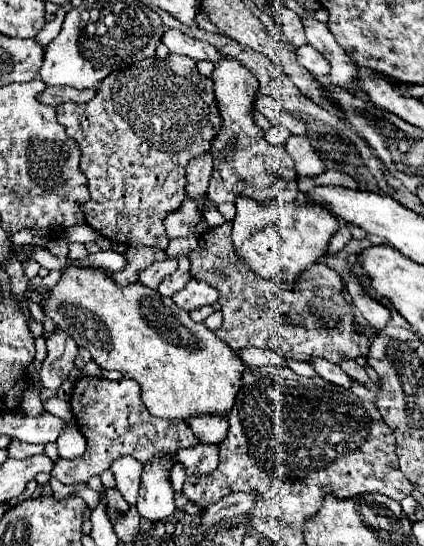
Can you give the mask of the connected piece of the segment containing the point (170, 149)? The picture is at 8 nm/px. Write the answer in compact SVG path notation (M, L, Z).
M170 54L164 60L146 58L126 70L106 76L98 84L98 94L90 102L64 102L56 112L66 134L70 134L82 150L80 170L88 178L90 190L90 200L82 204L86 222L116 244L166 250L168 236L162 222L186 198L186 166L192 158L210 150L210 142L222 126L212 80L198 74L196 62L186 56Z

